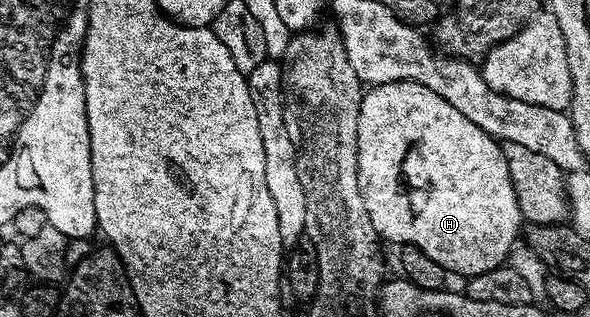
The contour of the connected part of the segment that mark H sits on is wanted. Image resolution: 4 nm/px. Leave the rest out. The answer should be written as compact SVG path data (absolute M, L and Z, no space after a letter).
M392 82L382 86L368 87L362 93L361 107L359 108L359 124L357 125L357 175L359 188L363 200L367 204L367 216L371 216L371 224L375 232L386 243L397 242L401 246L414 246L419 248L435 264L439 264L450 275L465 274L466 279L474 278L477 274L491 272L491 268L502 265L508 259L514 246L518 245L519 235L523 230L523 219L519 212L519 204L515 200L515 188L509 179L509 169L502 143L492 138L483 128L471 124L459 108L451 108L443 96L431 92L431 88L423 88L418 82Z

